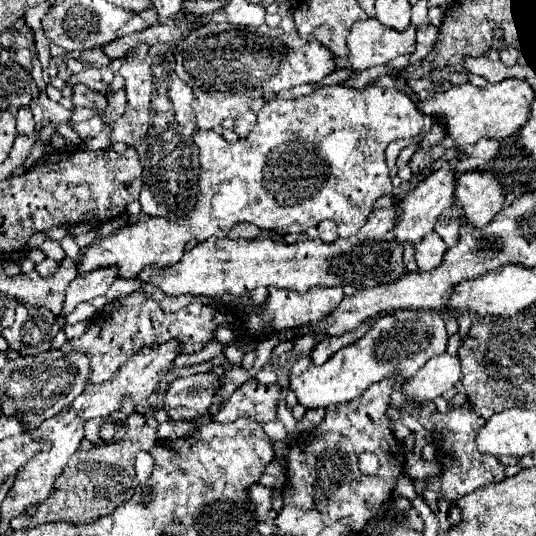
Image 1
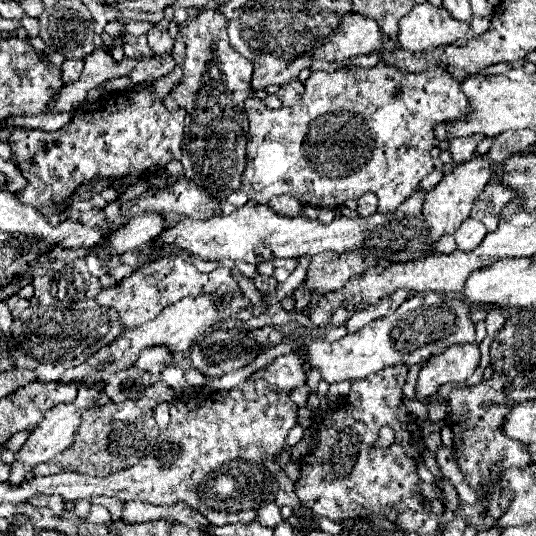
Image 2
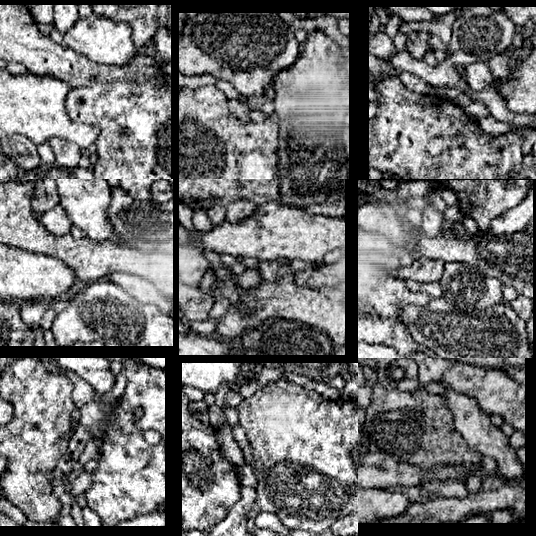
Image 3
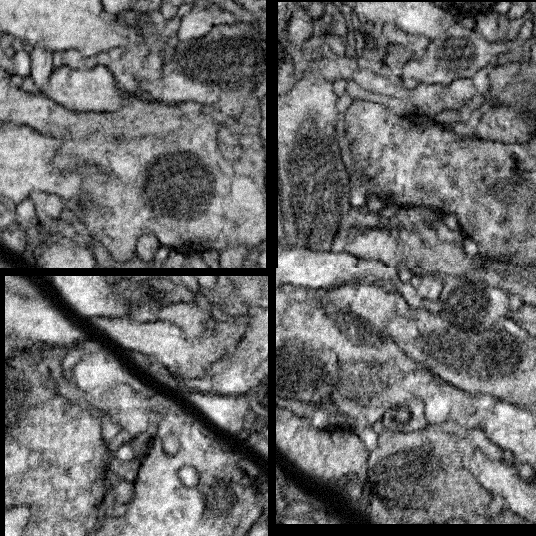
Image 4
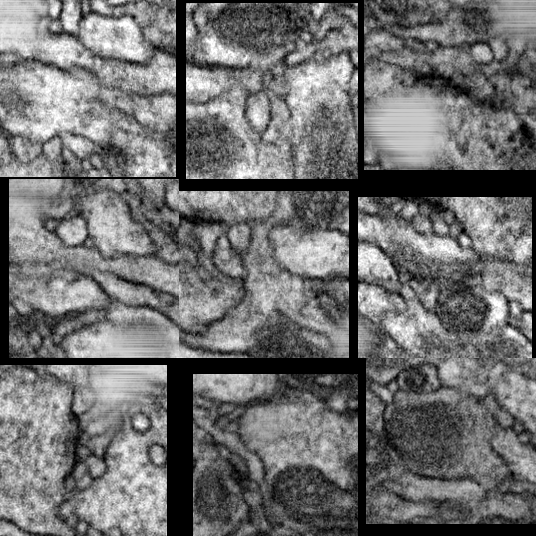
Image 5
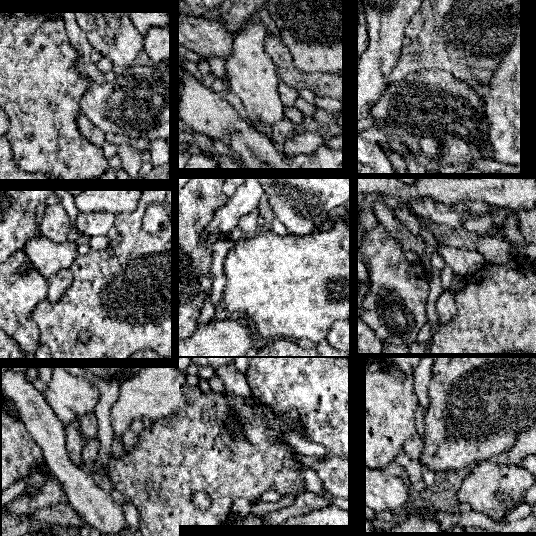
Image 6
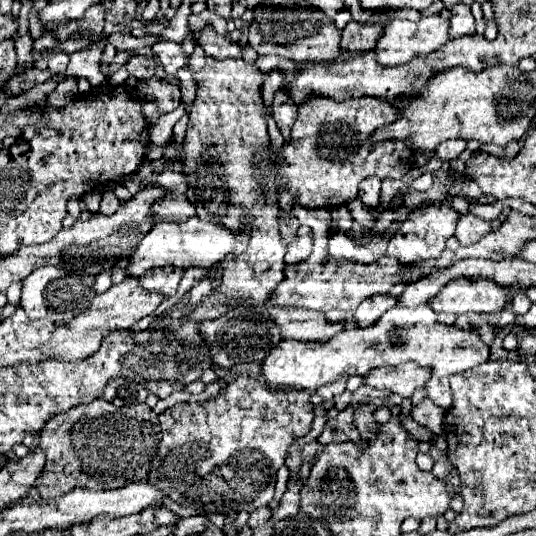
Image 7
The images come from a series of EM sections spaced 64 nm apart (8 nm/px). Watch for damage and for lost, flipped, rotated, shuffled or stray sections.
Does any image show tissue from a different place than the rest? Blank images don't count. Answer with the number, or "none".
6

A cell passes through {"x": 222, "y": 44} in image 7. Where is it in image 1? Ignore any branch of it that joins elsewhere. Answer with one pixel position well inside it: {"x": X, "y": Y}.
{"x": 89, "y": 76}

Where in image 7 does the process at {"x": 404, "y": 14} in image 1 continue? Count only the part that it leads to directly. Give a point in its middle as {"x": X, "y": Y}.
{"x": 461, "y": 24}

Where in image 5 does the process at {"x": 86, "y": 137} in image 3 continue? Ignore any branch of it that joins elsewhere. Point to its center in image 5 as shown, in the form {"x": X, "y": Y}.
{"x": 31, "y": 99}

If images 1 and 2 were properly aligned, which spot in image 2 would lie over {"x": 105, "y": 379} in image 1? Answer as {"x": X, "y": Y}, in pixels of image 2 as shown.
{"x": 132, "y": 334}

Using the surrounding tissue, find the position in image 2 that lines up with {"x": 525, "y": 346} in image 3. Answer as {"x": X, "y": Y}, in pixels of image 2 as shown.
{"x": 7, "y": 345}

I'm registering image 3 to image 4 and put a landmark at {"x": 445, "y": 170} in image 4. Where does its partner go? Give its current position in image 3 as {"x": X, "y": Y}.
{"x": 460, "y": 152}

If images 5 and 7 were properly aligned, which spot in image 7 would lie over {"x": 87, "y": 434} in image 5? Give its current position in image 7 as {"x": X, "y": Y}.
{"x": 435, "y": 427}

